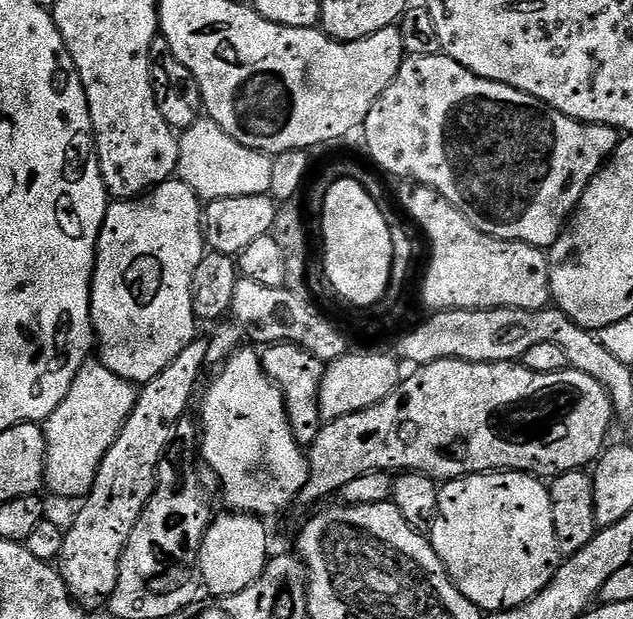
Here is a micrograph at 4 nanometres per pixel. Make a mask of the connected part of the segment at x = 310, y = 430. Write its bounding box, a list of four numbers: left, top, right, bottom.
[260,341,326,447]

